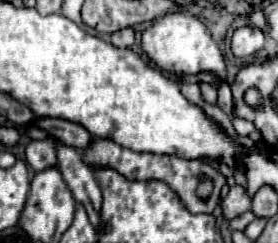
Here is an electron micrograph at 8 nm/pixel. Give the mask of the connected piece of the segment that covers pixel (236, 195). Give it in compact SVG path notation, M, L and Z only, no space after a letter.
M231 186L229 194L223 198L223 216L231 220L231 218L241 216L247 210L251 210L251 198L247 196L245 188Z

